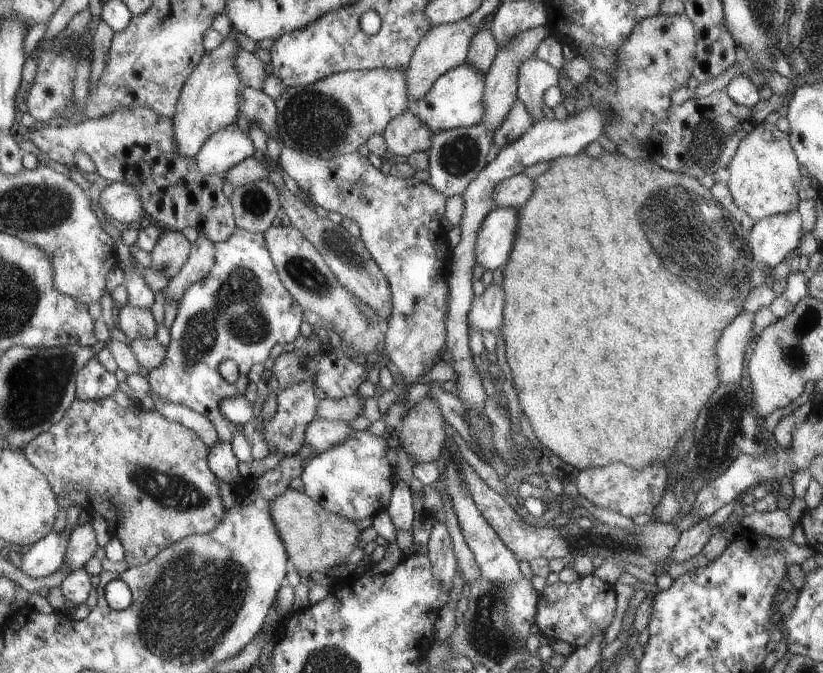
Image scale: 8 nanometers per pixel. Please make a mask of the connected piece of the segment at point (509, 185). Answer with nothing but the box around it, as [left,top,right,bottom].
[492,173,535,209]

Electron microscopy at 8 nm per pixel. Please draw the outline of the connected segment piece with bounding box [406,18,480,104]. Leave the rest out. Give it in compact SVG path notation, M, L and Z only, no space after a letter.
M467 18L453 23L440 23L431 28L430 32L419 42L406 70L408 96L412 104L421 99L444 73L454 69L455 66L462 65L467 60L471 42L479 30L480 25L470 24Z

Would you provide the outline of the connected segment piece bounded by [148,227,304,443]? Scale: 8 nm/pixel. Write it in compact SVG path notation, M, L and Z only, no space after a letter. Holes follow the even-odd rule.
M237 227L227 241L215 243L215 261L210 272L192 283L179 300L177 314L170 330L170 342L166 347L164 358L150 371L148 382L150 390L168 402L178 402L188 406L190 410L205 416L216 427L219 440L230 443L237 433L230 420L226 420L220 412L220 400L242 396L246 392L248 372L254 364L264 363L274 344L294 342L300 334L298 328L304 320L302 307L290 294L287 287L278 278L279 271L274 268L273 258L268 254L267 241L263 233L248 232ZM224 360L234 360L239 368L239 378L231 384L218 371L218 366Z

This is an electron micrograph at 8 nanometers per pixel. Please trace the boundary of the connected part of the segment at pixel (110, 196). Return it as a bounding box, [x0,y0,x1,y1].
[100,182,148,223]

